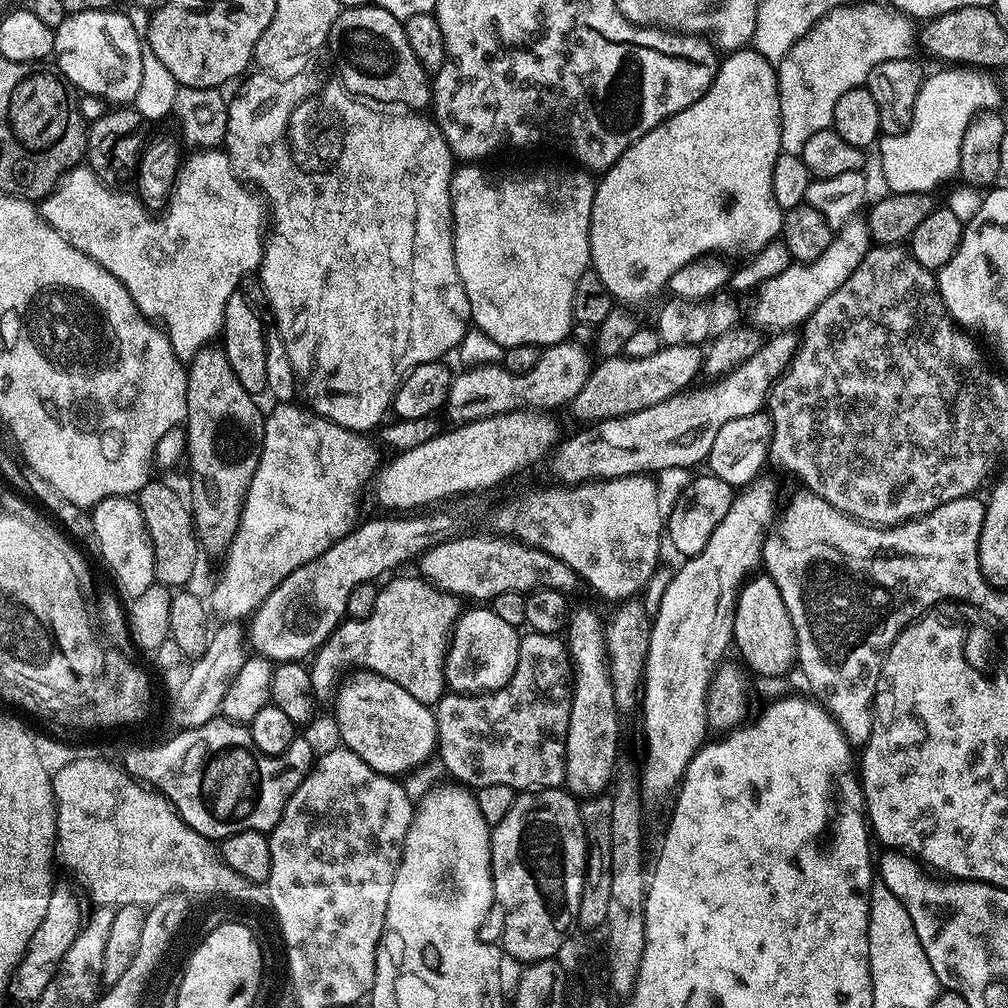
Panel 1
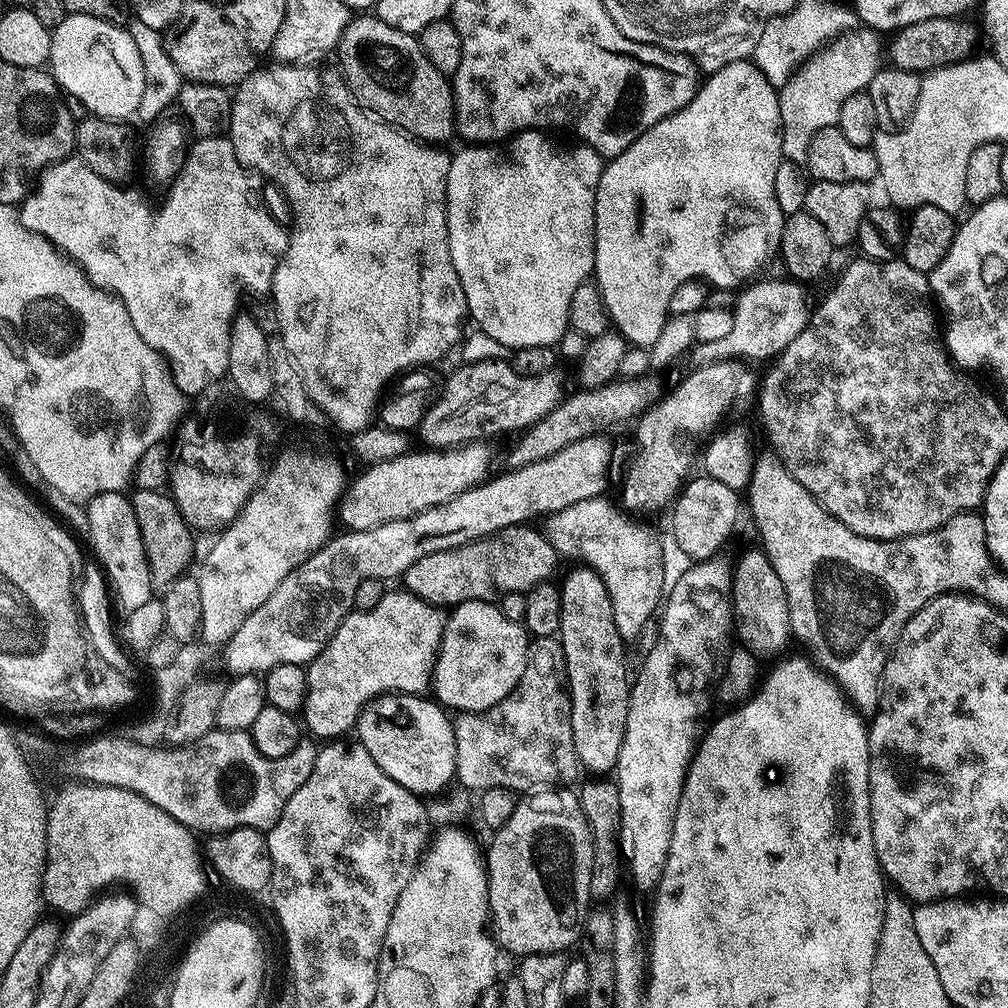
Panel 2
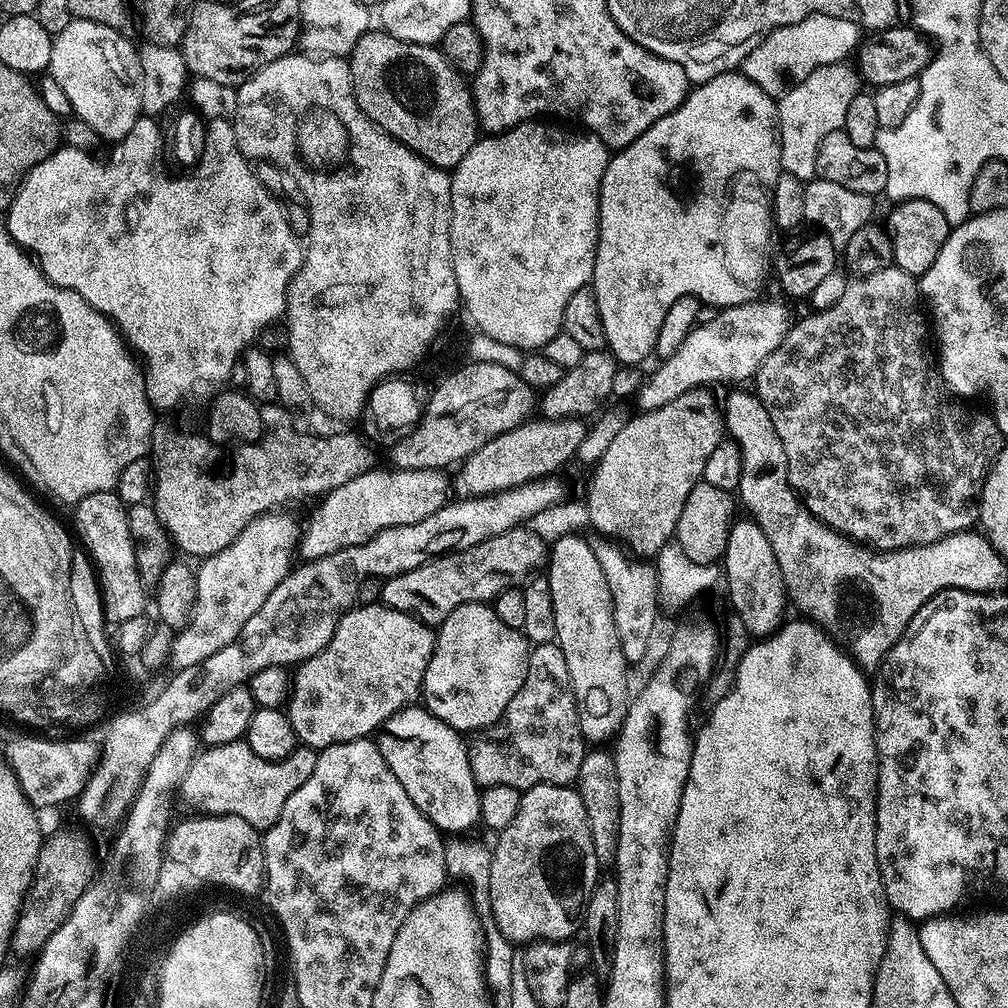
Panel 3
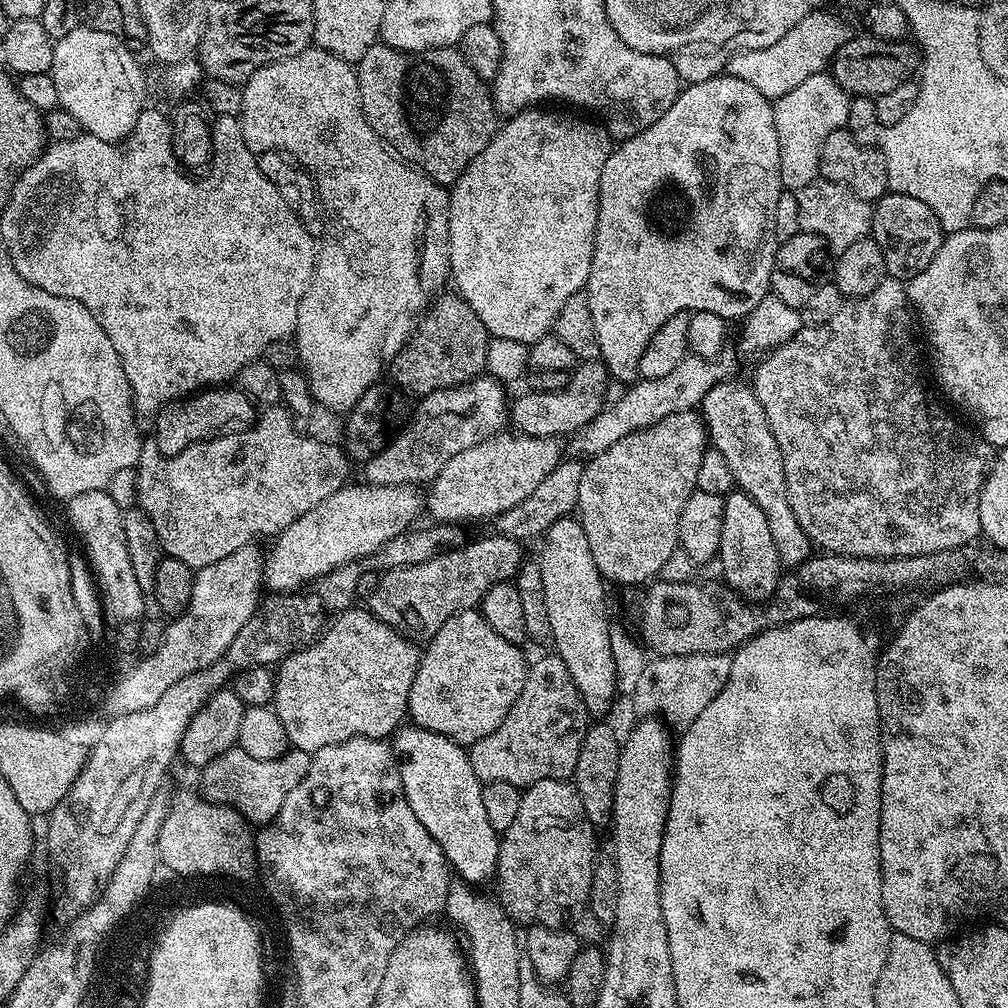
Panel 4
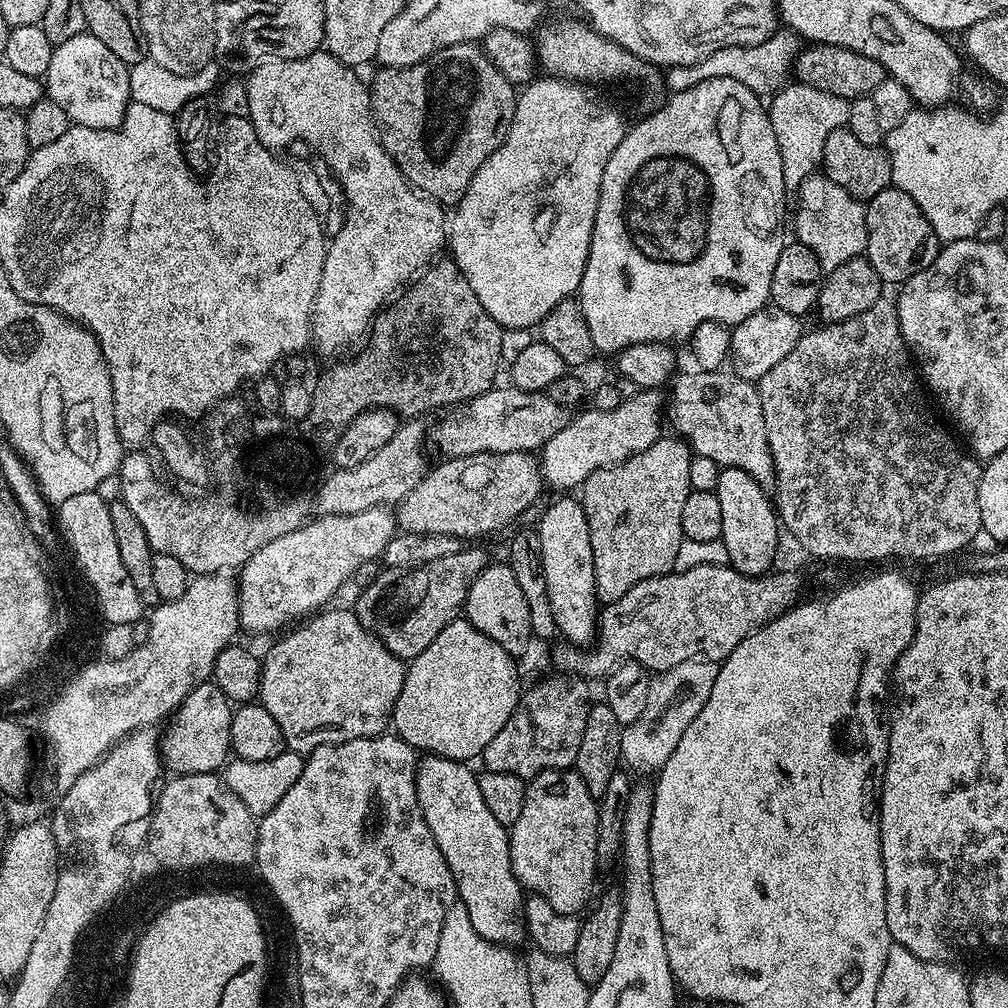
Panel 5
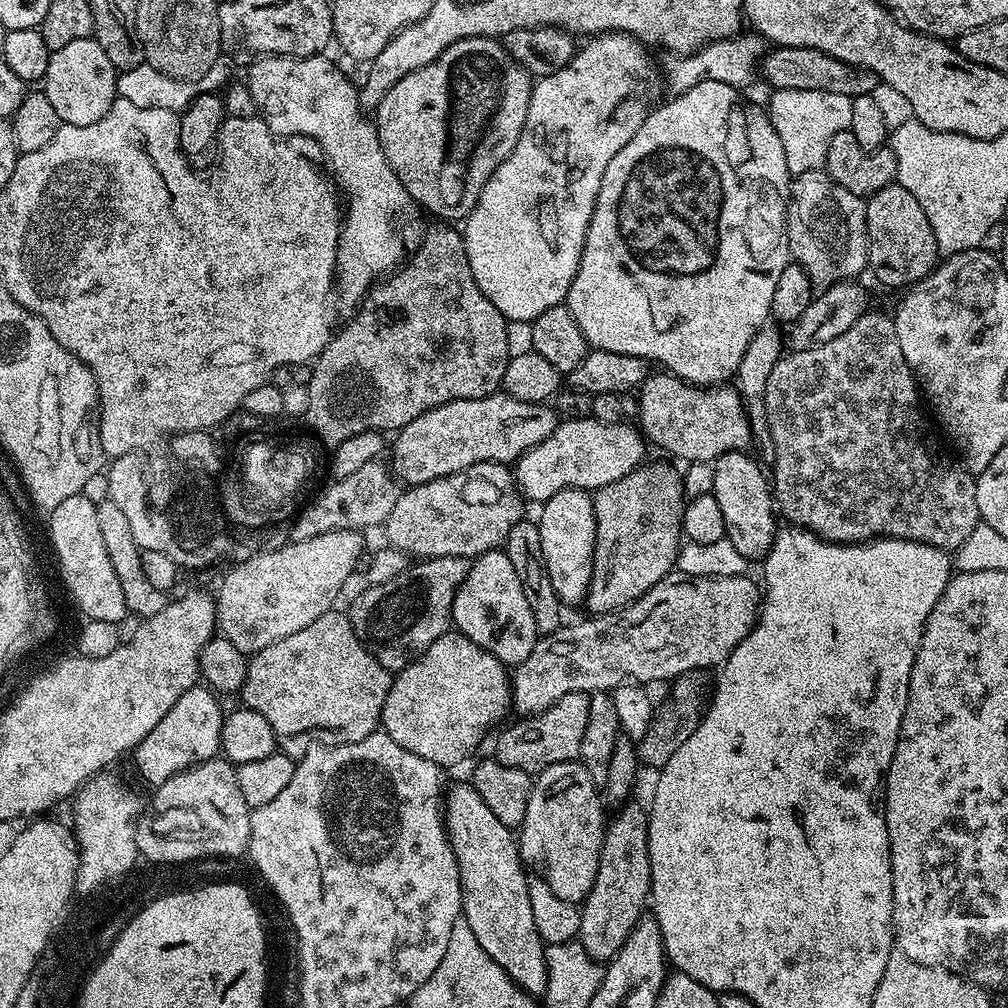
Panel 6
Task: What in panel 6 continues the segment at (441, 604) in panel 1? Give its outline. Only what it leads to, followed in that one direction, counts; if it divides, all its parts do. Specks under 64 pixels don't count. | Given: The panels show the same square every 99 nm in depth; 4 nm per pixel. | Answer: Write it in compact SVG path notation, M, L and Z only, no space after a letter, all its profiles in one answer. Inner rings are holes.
M327 612L322 618L314 618L310 626L302 626L295 634L289 634L248 661L246 682L238 693L239 703L250 710L258 710L276 735L279 751L299 758L310 750L312 744L349 744L362 742L381 727L380 715L386 702L386 694L392 685L393 673L374 658L374 654L358 638L351 619L342 612Z

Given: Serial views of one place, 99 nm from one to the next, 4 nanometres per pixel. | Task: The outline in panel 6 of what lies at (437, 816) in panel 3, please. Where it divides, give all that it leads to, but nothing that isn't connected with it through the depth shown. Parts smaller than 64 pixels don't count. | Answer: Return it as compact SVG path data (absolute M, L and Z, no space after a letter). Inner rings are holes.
M471 783L456 784L452 789L446 792L446 807L442 812L442 819L446 825L448 840L452 843L452 849L456 855L458 862L458 874L460 875L460 887L462 888L462 919L468 923L470 930L474 930L474 938L478 938L478 946L482 946L482 950L486 950L486 954L490 954L490 958L494 958L494 962L498 962L498 966L502 966L502 970L506 970L506 974L510 974L510 978L533 998L543 997L546 990L546 982L548 981L548 971L546 970L546 958L544 957L544 949L546 947L544 940L538 934L538 930L534 926L534 910L530 910L530 894L528 893L529 877L524 876L526 873L525 865L520 859L520 850L518 847L517 837L514 835L513 829L502 826L502 822L498 822L498 818L494 818L493 812L486 807L486 802L482 802L482 798L478 798L478 790L472 788Z

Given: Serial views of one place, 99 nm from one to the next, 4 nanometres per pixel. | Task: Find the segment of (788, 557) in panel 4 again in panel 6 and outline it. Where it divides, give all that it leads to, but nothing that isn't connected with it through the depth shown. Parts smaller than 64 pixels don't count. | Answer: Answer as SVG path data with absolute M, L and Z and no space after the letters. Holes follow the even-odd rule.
M656 370L641 382L638 394L639 431L651 443L653 440L662 451L672 456L681 456L684 462L712 462L727 452L745 451L749 447L747 444L753 443L744 399L735 387L688 384L667 370Z

